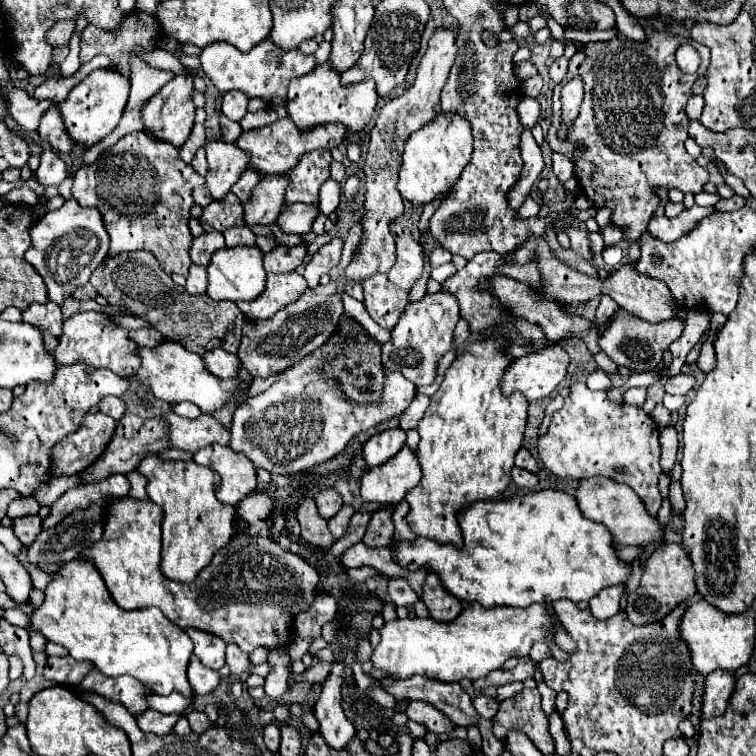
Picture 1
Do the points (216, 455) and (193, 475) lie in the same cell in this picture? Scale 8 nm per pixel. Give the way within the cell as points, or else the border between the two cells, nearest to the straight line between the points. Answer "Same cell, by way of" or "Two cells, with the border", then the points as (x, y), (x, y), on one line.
Two cells, with the border (193, 459), (196, 464), (207, 466), (209, 471), (219, 474), (221, 482), (215, 487), (216, 496), (223, 503), (231, 504), (235, 507)

